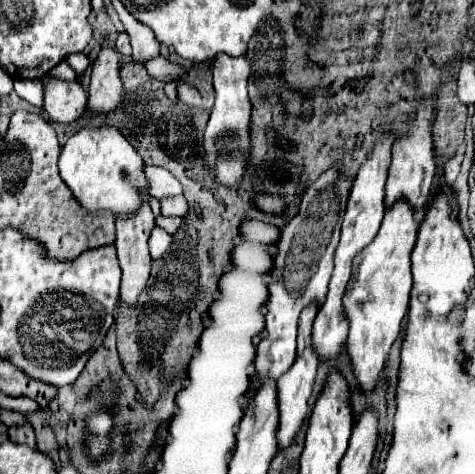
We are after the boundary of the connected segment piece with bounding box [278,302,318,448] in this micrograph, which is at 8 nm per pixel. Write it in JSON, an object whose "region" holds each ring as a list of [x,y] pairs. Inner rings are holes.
{"region":[[[314,302],[302,310],[300,324],[298,324],[298,350],[296,350],[296,360],[288,368],[288,372],[282,374],[282,378],[278,382],[278,408],[280,408],[278,442],[280,442],[280,448],[286,448],[294,440],[294,436],[296,436],[302,420],[308,416],[306,402],[310,398],[312,384],[314,384],[314,376],[316,376],[316,368],[318,368],[318,354],[316,354],[314,344],[312,344],[312,324],[314,324],[316,312],[318,312],[318,306]]]}

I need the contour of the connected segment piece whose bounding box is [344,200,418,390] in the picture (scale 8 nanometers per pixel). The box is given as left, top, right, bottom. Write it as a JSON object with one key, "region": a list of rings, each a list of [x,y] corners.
{"region":[[[406,200],[394,202],[382,220],[380,232],[376,238],[364,246],[354,258],[354,270],[350,286],[344,296],[344,310],[350,322],[348,332],[348,354],[354,362],[356,378],[362,390],[374,390],[378,374],[384,370],[384,362],[392,348],[392,342],[398,338],[400,324],[406,316],[410,290],[412,290],[412,268],[410,254],[416,244],[416,212]]]}

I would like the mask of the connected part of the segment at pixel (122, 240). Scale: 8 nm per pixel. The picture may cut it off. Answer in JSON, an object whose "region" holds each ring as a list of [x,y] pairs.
{"region":[[[148,200],[142,202],[142,206],[136,210],[133,218],[118,218],[115,221],[116,227],[116,250],[118,260],[122,266],[122,286],[120,286],[120,300],[126,304],[134,304],[140,296],[140,292],[146,286],[146,280],[150,276],[150,250],[148,250],[148,236],[154,228],[154,214],[150,210]]]}

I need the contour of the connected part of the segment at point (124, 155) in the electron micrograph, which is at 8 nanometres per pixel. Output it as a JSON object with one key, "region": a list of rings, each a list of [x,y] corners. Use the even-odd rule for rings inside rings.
{"region":[[[84,126],[74,132],[60,152],[58,168],[74,198],[92,212],[110,210],[116,216],[132,216],[148,196],[144,162],[116,126]]]}

